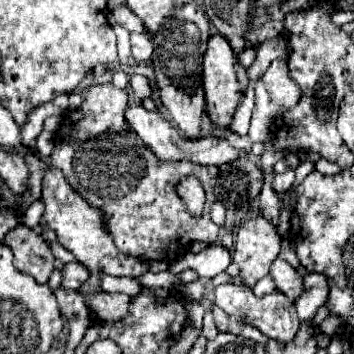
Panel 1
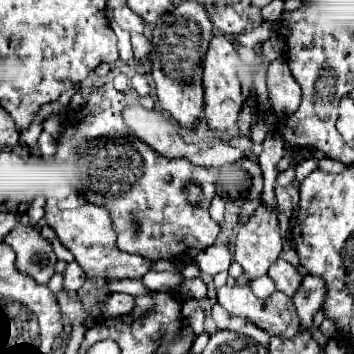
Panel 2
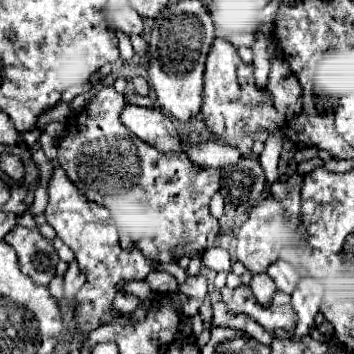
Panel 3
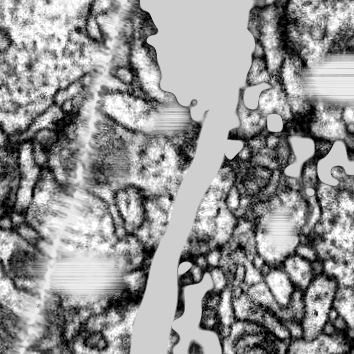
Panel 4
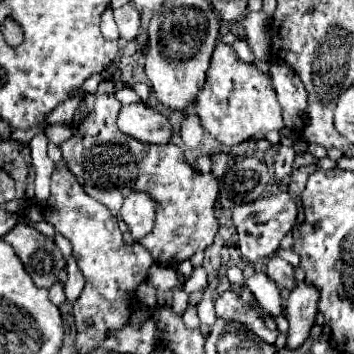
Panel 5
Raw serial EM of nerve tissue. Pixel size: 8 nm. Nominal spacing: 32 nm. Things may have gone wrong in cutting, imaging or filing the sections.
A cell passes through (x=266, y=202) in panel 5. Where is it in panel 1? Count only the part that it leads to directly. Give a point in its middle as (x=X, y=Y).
(x=257, y=245)

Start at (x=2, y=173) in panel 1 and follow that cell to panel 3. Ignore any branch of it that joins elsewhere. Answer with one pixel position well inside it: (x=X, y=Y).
(x=12, y=165)

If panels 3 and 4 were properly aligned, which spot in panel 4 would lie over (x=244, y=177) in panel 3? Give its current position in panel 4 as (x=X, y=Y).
(x=258, y=173)

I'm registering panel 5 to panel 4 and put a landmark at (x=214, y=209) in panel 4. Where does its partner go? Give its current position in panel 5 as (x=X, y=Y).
(x=199, y=213)

